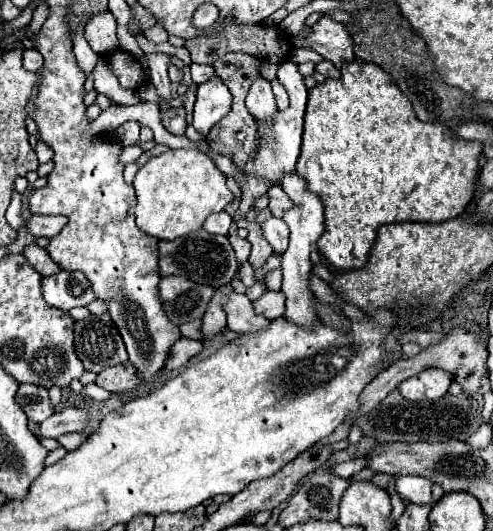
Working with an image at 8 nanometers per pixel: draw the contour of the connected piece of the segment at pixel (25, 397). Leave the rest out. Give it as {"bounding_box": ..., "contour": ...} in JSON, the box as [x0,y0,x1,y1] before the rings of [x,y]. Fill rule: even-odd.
{"bounding_box":[16,385,54,423],"contour":[[[20,385],[16,401],[20,403],[28,419],[34,423],[42,423],[46,417],[54,413],[54,405],[50,403],[48,389],[40,385]]]}

